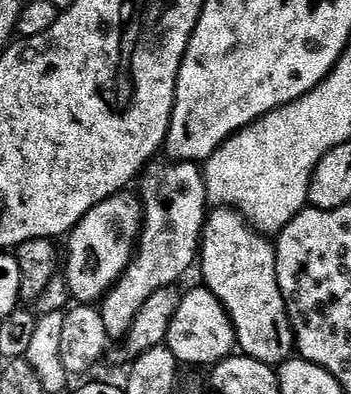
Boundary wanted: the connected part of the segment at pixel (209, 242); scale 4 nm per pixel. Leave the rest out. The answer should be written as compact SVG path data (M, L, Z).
M217 209L209 219L205 227L205 240L201 243L201 275L204 286L225 306L229 320L233 322L235 339L243 346L244 354L250 357L260 357L269 361L269 343L272 339L282 339L281 331L271 329L273 323L283 323L287 312L285 298L279 289L277 280L277 249L272 242L269 243L264 234L258 233L246 221L240 210L225 211L229 209Z

